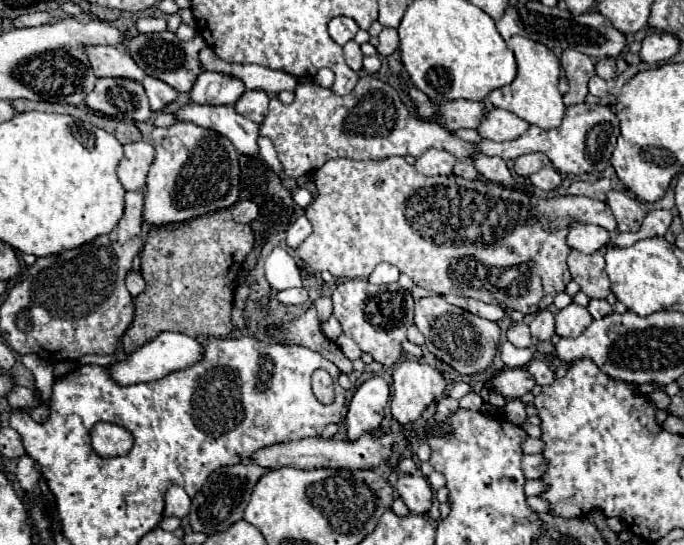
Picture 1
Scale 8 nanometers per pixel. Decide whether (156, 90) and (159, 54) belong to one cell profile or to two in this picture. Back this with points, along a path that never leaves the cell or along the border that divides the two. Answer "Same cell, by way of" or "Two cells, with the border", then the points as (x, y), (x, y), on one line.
Two cells, with the border (146, 76), (162, 80), (178, 93)

